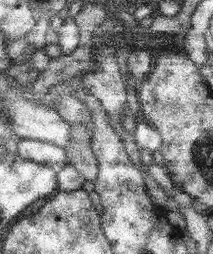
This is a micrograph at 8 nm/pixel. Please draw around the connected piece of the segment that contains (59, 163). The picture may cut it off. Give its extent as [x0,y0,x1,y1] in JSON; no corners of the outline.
[18,139,70,172]

